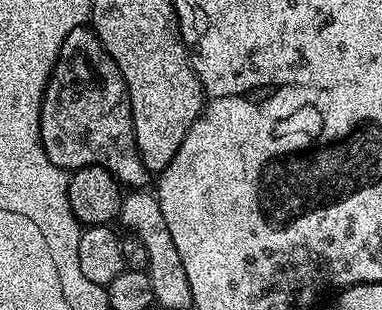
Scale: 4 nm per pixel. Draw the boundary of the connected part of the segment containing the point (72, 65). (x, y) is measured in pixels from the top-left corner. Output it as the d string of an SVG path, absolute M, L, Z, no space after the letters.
M91 26L73 29L66 41L62 41L62 49L58 49L56 64L52 76L48 79L44 100L40 106L40 136L46 157L50 157L50 161L54 161L54 165L64 171L71 173L83 167L105 167L116 178L117 183L125 188L144 189L149 186L150 172L142 165L138 153L124 78Z

